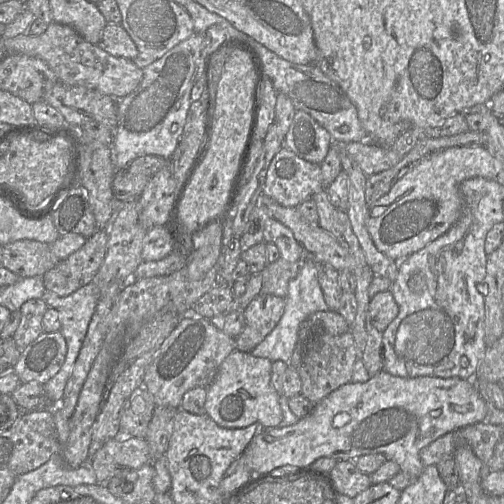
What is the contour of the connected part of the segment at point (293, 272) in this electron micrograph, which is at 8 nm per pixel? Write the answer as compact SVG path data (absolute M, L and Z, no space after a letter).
M282 258L274 263L269 263L261 272L261 294L269 294L286 298L288 284L294 279L300 269L300 263L289 262Z

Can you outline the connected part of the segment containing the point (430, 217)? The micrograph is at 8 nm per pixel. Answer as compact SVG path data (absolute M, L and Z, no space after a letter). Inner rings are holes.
M484 146L451 147L424 158L403 175L388 193L368 206L366 227L376 248L395 262L421 250L458 220L462 208L460 184L473 177L496 179L499 171L500 162Z

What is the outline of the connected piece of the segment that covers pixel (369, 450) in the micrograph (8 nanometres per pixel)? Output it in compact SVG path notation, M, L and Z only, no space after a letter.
M382 370L367 382L349 382L340 386L293 425L282 428L259 426L243 455L252 472L258 475L286 465L309 468L321 457L355 461L363 455L381 453L387 460L395 461L402 472L417 479L425 468L420 458L424 447L451 431L485 421L487 414L488 404L472 380L432 376L402 378Z

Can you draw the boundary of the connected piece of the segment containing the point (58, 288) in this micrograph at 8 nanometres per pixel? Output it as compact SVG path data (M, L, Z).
M98 229L78 251L42 276L46 290L65 297L89 284L104 261L107 242L107 229Z

